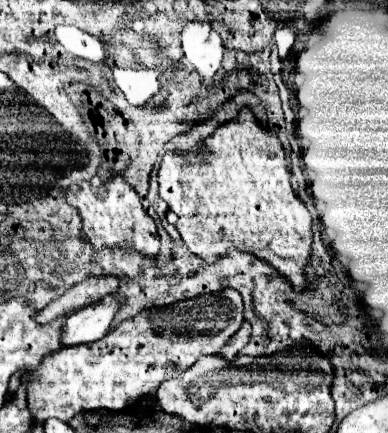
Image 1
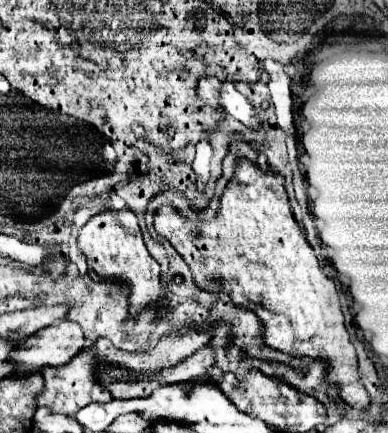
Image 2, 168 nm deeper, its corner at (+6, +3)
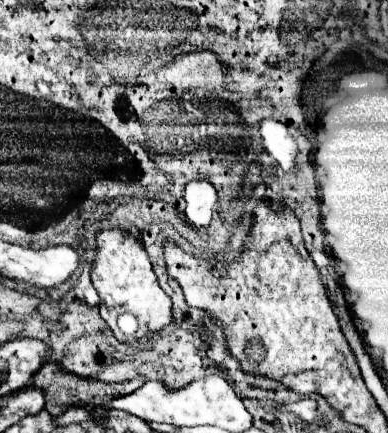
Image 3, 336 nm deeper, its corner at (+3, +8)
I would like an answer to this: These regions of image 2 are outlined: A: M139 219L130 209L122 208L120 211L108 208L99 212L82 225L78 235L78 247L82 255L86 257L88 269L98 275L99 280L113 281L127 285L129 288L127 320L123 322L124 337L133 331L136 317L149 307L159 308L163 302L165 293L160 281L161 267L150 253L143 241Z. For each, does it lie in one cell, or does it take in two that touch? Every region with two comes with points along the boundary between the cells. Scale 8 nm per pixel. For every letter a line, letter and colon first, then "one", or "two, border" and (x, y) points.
A: one

